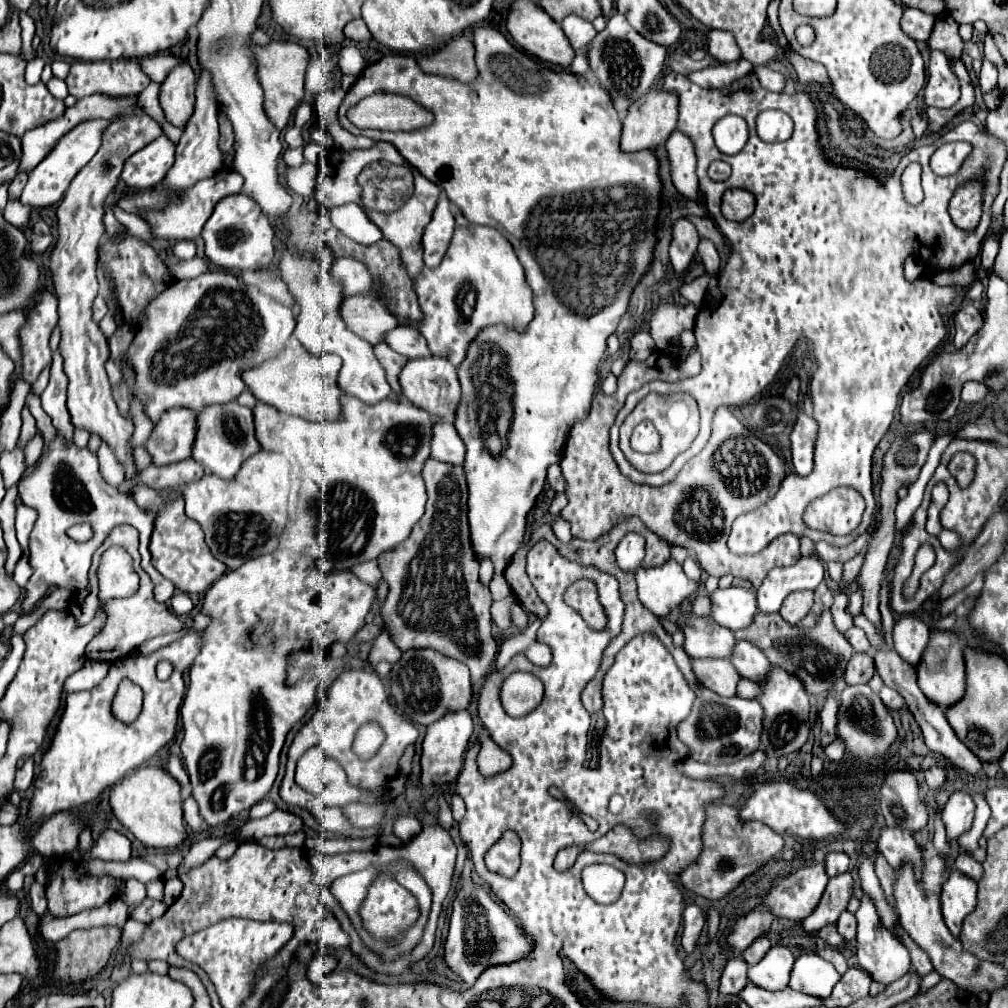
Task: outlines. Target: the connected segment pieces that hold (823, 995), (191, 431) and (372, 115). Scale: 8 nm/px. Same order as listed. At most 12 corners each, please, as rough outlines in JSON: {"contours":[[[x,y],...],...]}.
{"contours":[[[817,953],[797,957],[789,987],[827,999],[841,975]],[[165,411],[145,445],[155,465],[191,457],[197,413]],[[376,92],[349,109],[360,129],[414,130],[433,115]]]}

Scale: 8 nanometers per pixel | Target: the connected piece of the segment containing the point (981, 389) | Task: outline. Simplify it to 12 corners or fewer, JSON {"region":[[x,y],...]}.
{"region":[[979,381],[963,385],[965,403],[981,401],[987,387]]}

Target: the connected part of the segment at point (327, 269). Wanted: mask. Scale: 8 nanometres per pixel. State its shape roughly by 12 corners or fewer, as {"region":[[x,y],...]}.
{"region":[[283,243],[279,275],[299,309],[283,349],[343,359],[339,387],[391,395],[373,347],[339,315],[331,247]]}

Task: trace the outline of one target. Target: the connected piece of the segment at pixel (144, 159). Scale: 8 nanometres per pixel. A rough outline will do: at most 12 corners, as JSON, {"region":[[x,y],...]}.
{"region":[[161,135],[125,161],[133,189],[165,177],[175,145]]}

